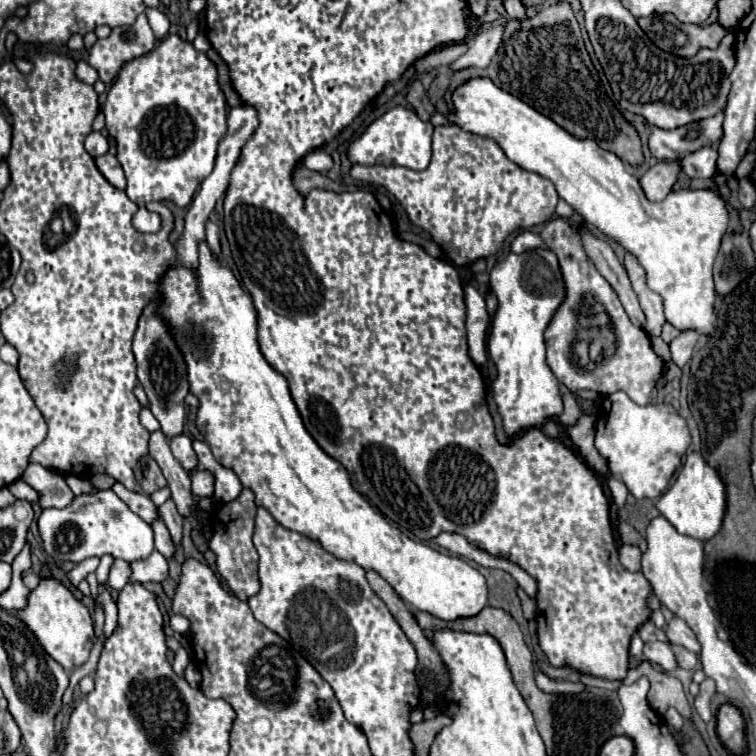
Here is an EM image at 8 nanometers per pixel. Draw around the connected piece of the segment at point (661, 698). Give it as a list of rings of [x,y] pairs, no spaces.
[[[647,660],[639,666],[637,670],[637,676],[647,676],[649,682],[651,682],[651,690],[649,690],[649,704],[651,708],[657,712],[657,714],[665,714],[665,710],[669,706],[677,708],[679,714],[683,718],[691,718],[691,708],[687,704],[687,698],[685,698],[685,692],[683,692],[683,686],[681,682],[675,678],[675,676],[669,676],[665,672],[659,672],[655,670]]]

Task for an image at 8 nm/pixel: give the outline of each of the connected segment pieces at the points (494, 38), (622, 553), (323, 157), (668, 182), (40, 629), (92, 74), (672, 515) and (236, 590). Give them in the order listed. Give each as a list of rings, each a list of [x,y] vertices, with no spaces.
[[[495,24],[491,28],[485,28],[481,32],[477,32],[469,44],[469,50],[457,58],[451,64],[451,70],[463,70],[463,68],[487,68],[491,62],[491,56],[497,52],[499,44],[501,44],[501,36],[503,36],[503,26]]]
[[[621,546],[619,548],[619,558],[621,558],[621,564],[627,570],[641,572],[641,550],[637,546]]]
[[[317,150],[317,152],[311,152],[305,156],[303,160],[303,166],[309,168],[309,170],[317,170],[317,172],[327,172],[333,168],[333,158],[323,152],[323,150]]]
[[[663,160],[663,162],[657,162],[655,166],[651,166],[643,178],[639,180],[643,190],[645,190],[645,196],[649,200],[663,200],[669,192],[671,192],[671,186],[677,182],[677,176],[681,172],[681,160]]]
[[[53,578],[41,580],[39,586],[29,594],[27,608],[11,614],[17,614],[29,626],[29,630],[33,630],[45,652],[53,660],[57,660],[65,670],[73,670],[87,662],[95,638],[93,620],[83,602],[79,602],[61,582]]]
[[[77,62],[77,78],[83,80],[85,84],[95,84],[97,70],[93,70],[87,62]]]
[[[701,452],[687,454],[687,460],[683,462],[677,480],[673,482],[669,492],[665,492],[657,502],[657,510],[675,526],[679,534],[703,542],[719,532],[725,518],[725,508],[727,508],[727,490],[725,490],[723,476],[717,468],[711,468],[703,460]]]
[[[243,490],[241,496],[237,500],[233,500],[231,504],[225,504],[225,516],[237,516],[233,522],[223,524],[221,528],[217,528],[217,532],[213,534],[209,548],[215,552],[217,556],[217,570],[223,578],[223,582],[231,588],[231,592],[241,598],[247,600],[249,596],[253,596],[259,590],[259,578],[257,578],[257,552],[255,546],[251,542],[253,536],[253,526],[255,526],[255,496],[251,490]]]

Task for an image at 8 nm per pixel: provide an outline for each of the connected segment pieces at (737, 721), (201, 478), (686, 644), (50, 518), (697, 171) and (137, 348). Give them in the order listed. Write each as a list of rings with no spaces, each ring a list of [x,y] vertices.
[[[723,704],[716,718],[716,730],[721,742],[733,754],[743,754],[745,752],[745,722],[743,722],[741,712],[731,704]]]
[[[199,470],[199,472],[195,472],[193,476],[191,476],[191,480],[193,480],[193,492],[195,492],[195,496],[197,498],[205,498],[205,496],[213,496],[213,482],[215,482],[215,478],[211,476],[211,472],[207,472],[207,470]]]
[[[673,616],[673,620],[667,624],[667,628],[665,628],[665,634],[667,634],[667,638],[673,642],[673,644],[679,644],[679,646],[683,646],[683,648],[687,648],[687,650],[691,650],[691,652],[699,652],[699,642],[697,642],[697,638],[695,638],[695,634],[693,634],[693,630],[685,624],[685,620],[681,620],[681,618],[677,618],[677,616]]]
[[[99,490],[95,494],[81,494],[67,508],[47,508],[37,520],[39,536],[43,540],[45,552],[55,562],[81,562],[89,556],[113,554],[127,562],[147,558],[153,546],[151,526],[133,514],[127,504],[123,504],[113,490]]]
[[[707,146],[707,148],[699,148],[693,154],[683,158],[683,172],[689,178],[713,178],[715,168],[713,164],[717,162],[719,154],[715,148]]]
[[[159,300],[149,302],[145,308],[137,334],[133,338],[133,354],[137,360],[137,376],[141,386],[147,392],[147,398],[151,402],[151,412],[153,416],[161,422],[161,430],[167,438],[173,438],[183,432],[183,422],[185,422],[185,396],[189,392],[189,382],[187,382],[187,366],[183,360],[183,354],[177,350],[167,326],[161,322],[159,316],[155,316],[159,308]]]

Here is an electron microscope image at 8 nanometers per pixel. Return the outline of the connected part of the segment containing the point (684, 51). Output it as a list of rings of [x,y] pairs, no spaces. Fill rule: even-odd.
[[[655,14],[649,18],[645,16],[637,22],[661,50],[685,58],[695,56],[701,48],[717,48],[723,36],[733,32],[733,28],[725,28],[721,24],[683,24],[673,14]]]

